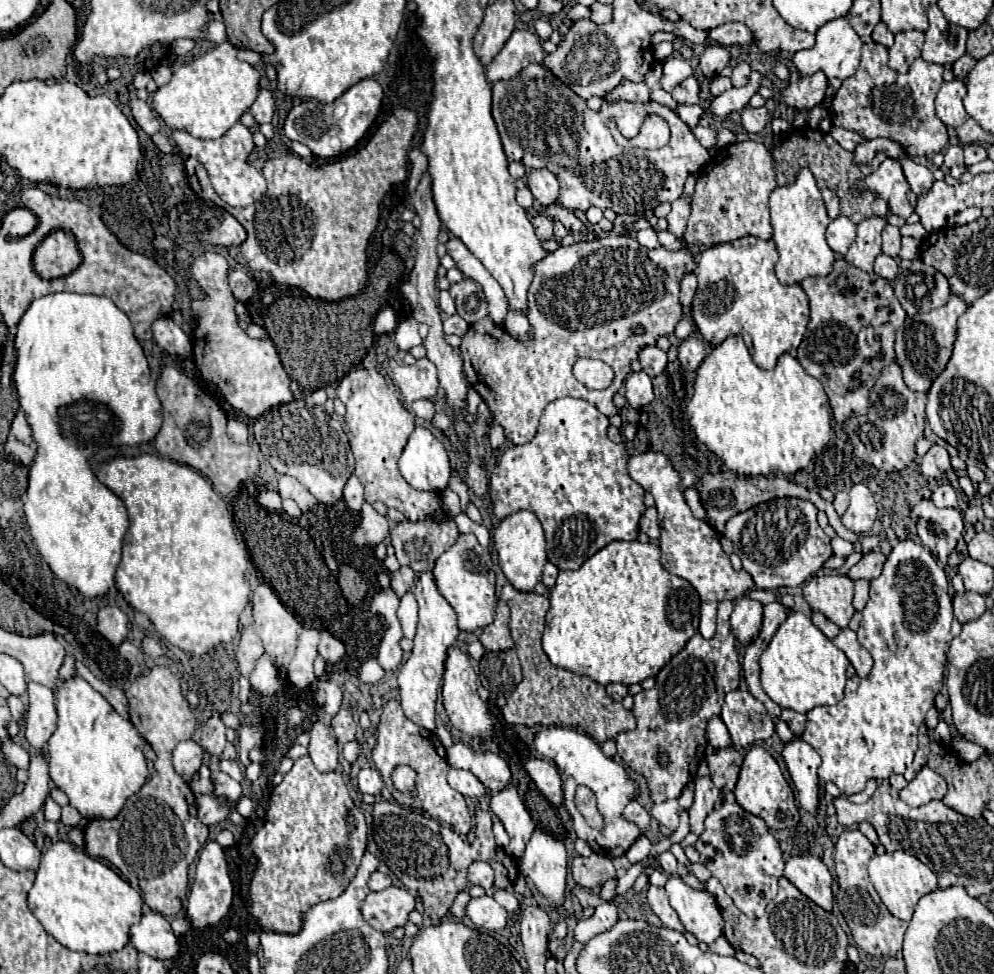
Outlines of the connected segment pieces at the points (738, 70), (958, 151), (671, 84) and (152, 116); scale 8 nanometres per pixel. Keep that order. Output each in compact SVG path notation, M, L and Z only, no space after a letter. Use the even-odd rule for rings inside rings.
M739 62L735 68L733 68L733 74L731 74L731 80L733 80L733 86L745 86L747 80L749 80L749 64L747 62Z
M949 146L945 150L945 168L953 168L953 166L963 166L963 148L957 146Z
M667 58L665 64L663 64L661 86L663 86L663 90L671 92L675 86L679 86L691 74L693 74L693 68L691 68L689 60L685 60L685 58Z
M139 98L131 100L131 112L133 112L135 122L137 122L149 136L153 136L155 132L161 130L161 122L159 122L157 114L153 112L153 108L151 108L145 100L139 100Z

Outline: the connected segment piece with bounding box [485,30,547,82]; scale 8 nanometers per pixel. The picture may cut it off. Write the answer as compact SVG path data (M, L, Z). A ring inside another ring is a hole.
M513 30L501 52L489 62L485 68L487 80L511 80L517 76L527 64L531 62L543 62L547 52L543 50L537 34L529 30Z

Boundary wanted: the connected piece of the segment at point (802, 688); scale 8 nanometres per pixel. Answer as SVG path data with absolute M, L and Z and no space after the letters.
M791 612L761 654L759 666L761 686L767 696L781 708L791 708L795 712L807 714L815 706L837 704L843 698L847 680L845 670L849 660L819 628L815 628L811 618Z

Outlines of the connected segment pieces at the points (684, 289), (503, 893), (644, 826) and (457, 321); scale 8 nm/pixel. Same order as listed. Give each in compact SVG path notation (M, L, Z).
M693 272L683 276L683 280L681 280L681 294L679 294L679 300L681 300L683 306L691 306L695 288L697 288L697 276Z
M497 890L493 898L495 898L495 900L497 900L509 914L515 912L515 910L519 908L519 900L517 900L517 896L515 896L513 892L509 892L509 890Z
M631 800L631 802L627 804L627 808L625 808L625 818L631 820L631 822L635 822L635 824L639 824L641 834L647 834L651 816L649 816L649 812L647 812L637 800Z
M453 314L453 316L447 316L447 318L443 320L443 328L445 328L445 334L457 334L457 336L463 336L463 334L467 332L469 324L467 324L461 316Z

